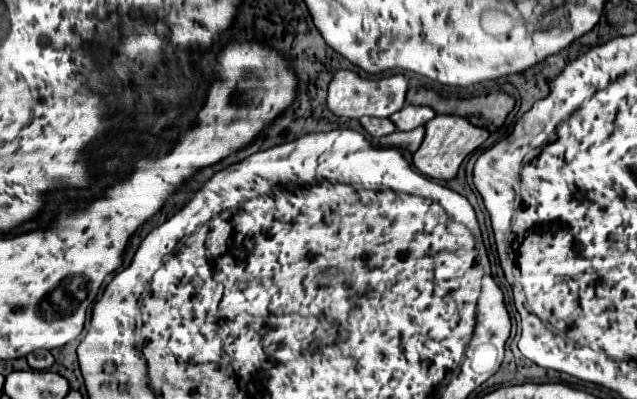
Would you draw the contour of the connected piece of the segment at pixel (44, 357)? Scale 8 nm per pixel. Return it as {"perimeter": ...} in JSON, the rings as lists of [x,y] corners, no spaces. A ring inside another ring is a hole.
{"perimeter":[[[36,350],[36,352],[28,354],[26,358],[34,370],[48,370],[54,364],[54,356],[48,350]]]}

